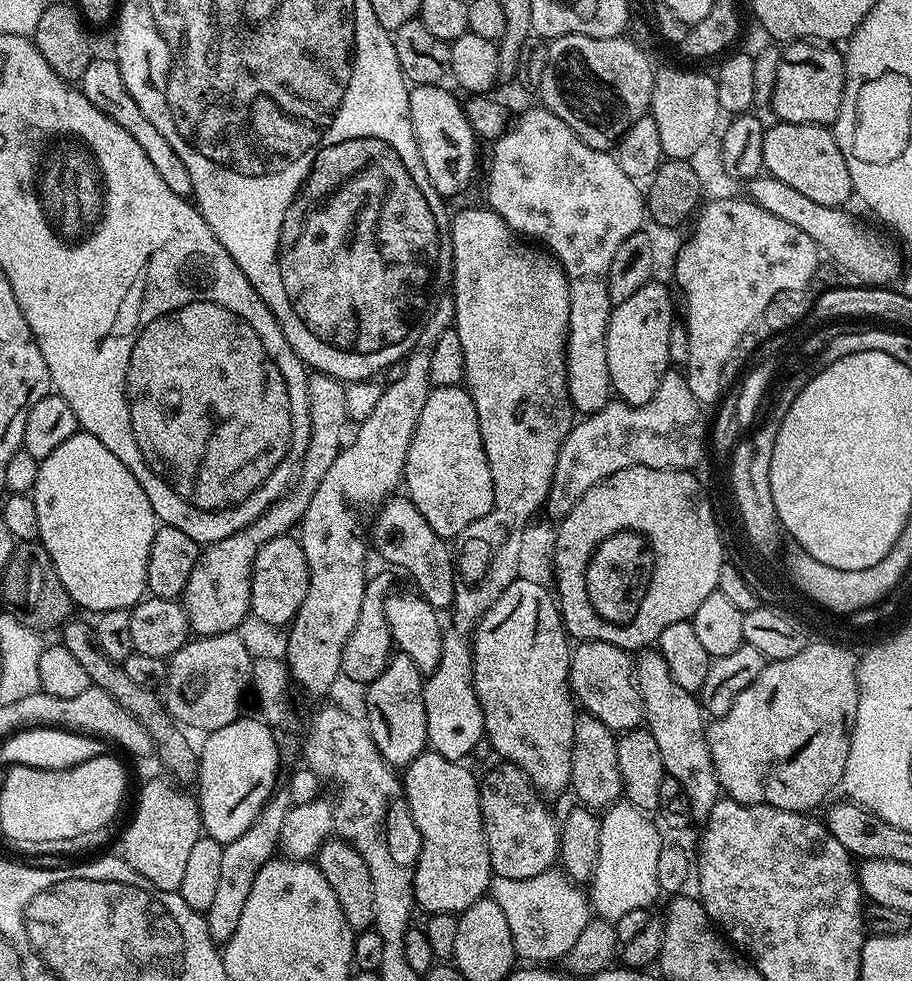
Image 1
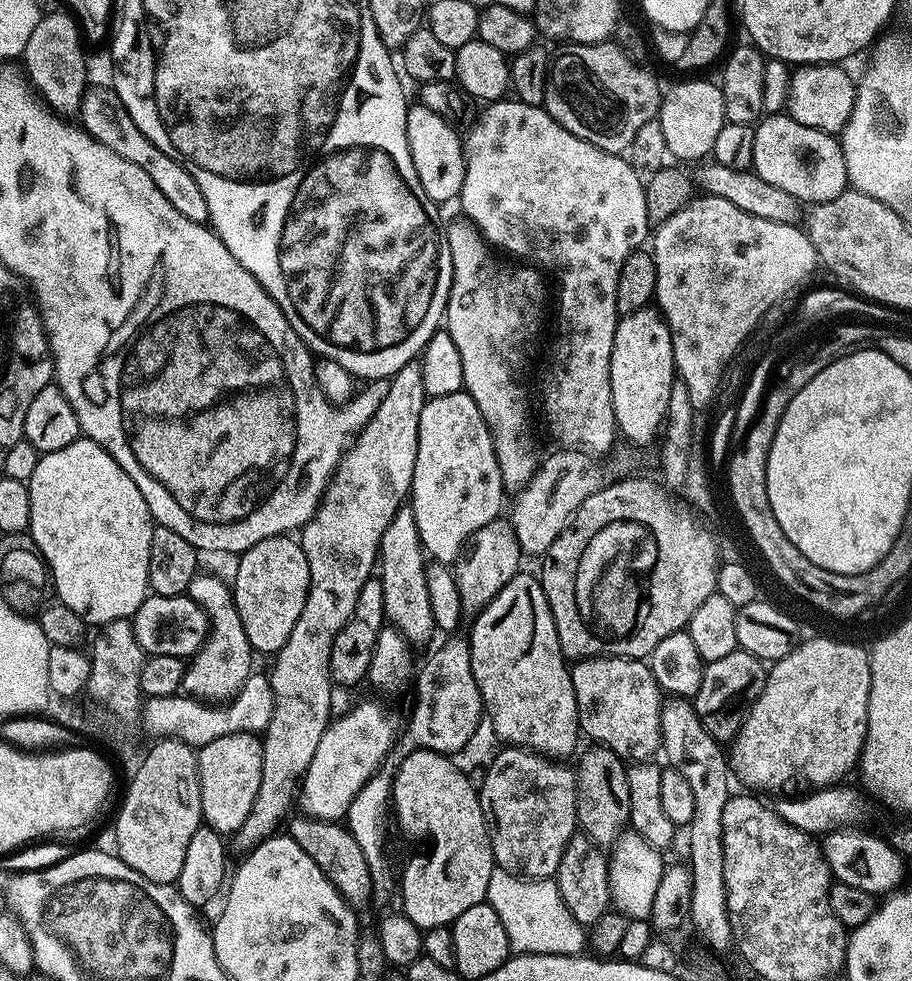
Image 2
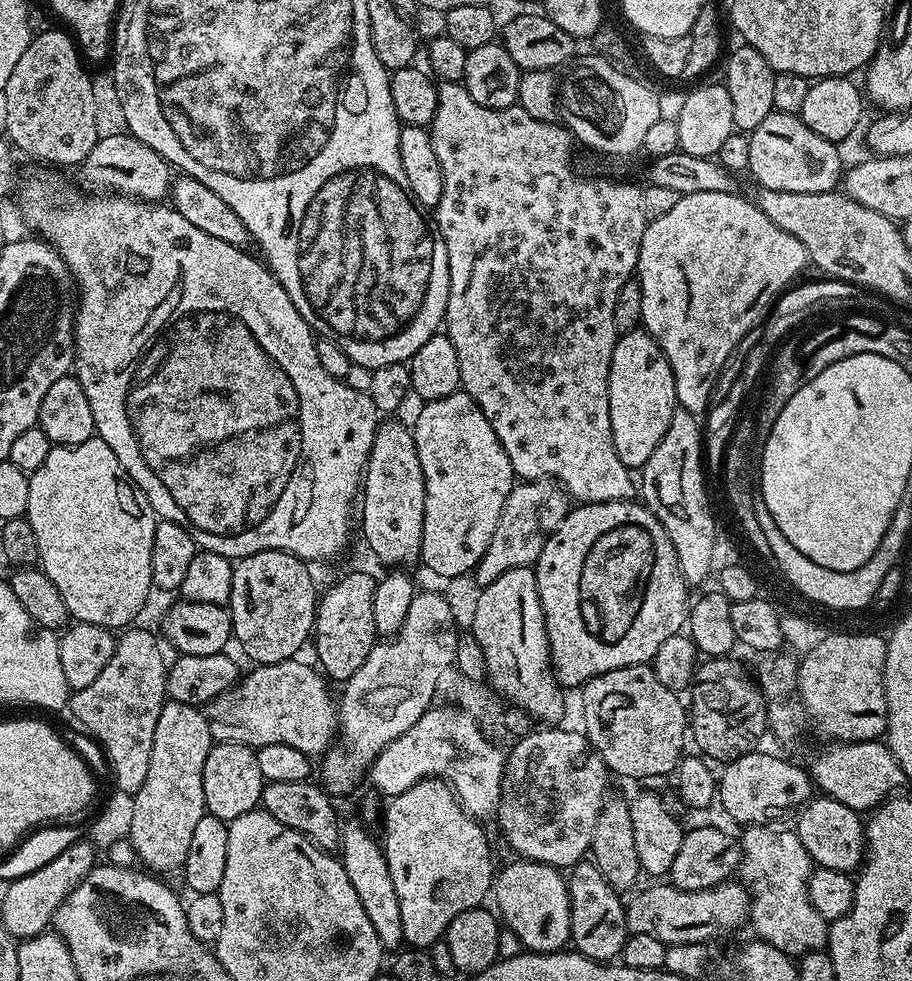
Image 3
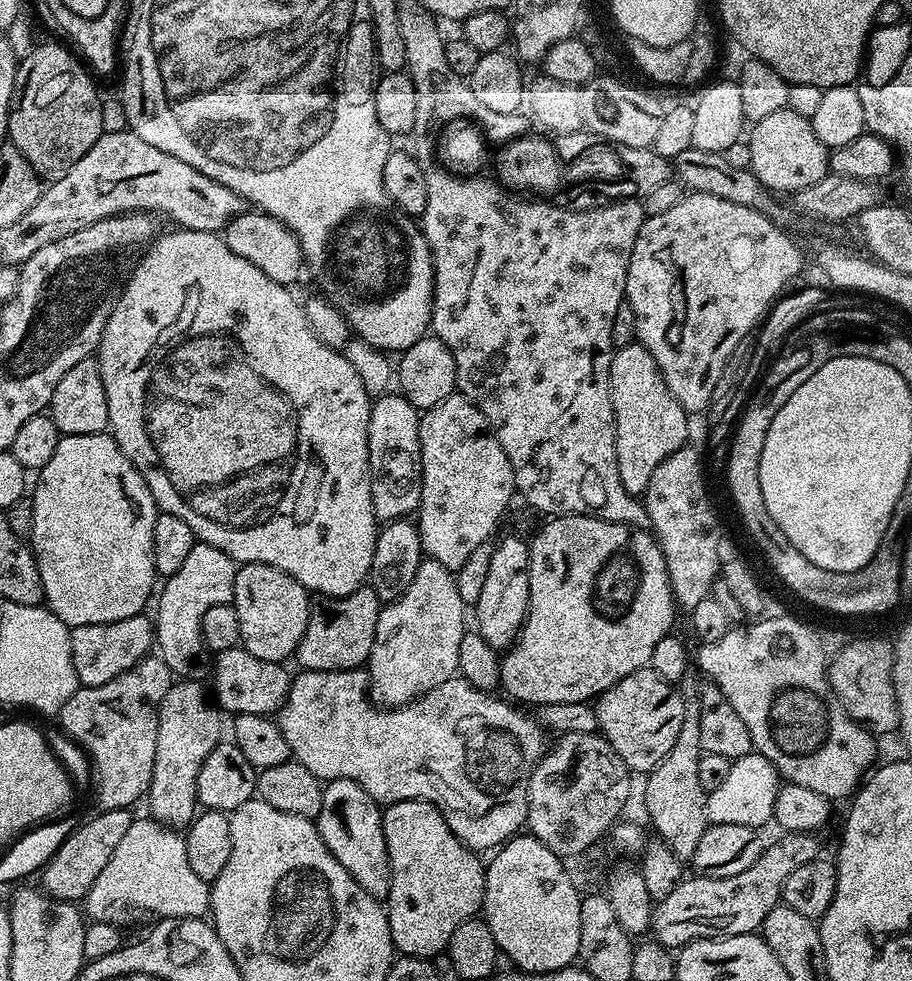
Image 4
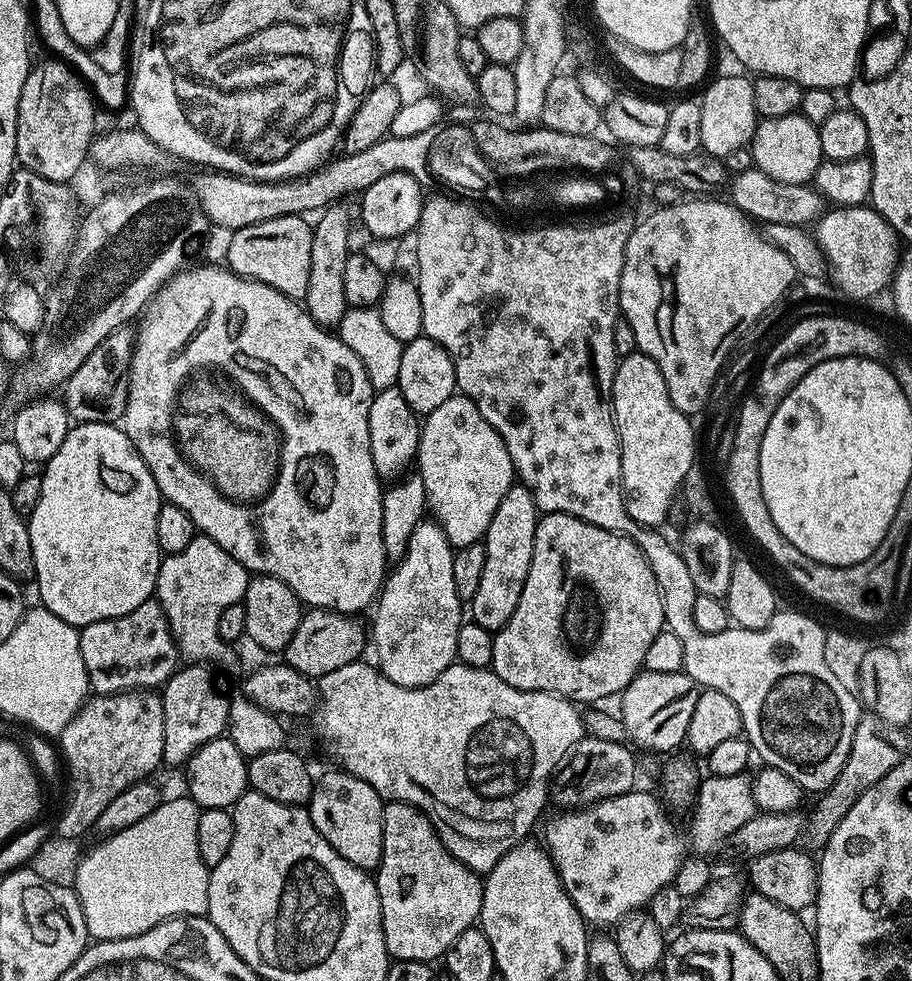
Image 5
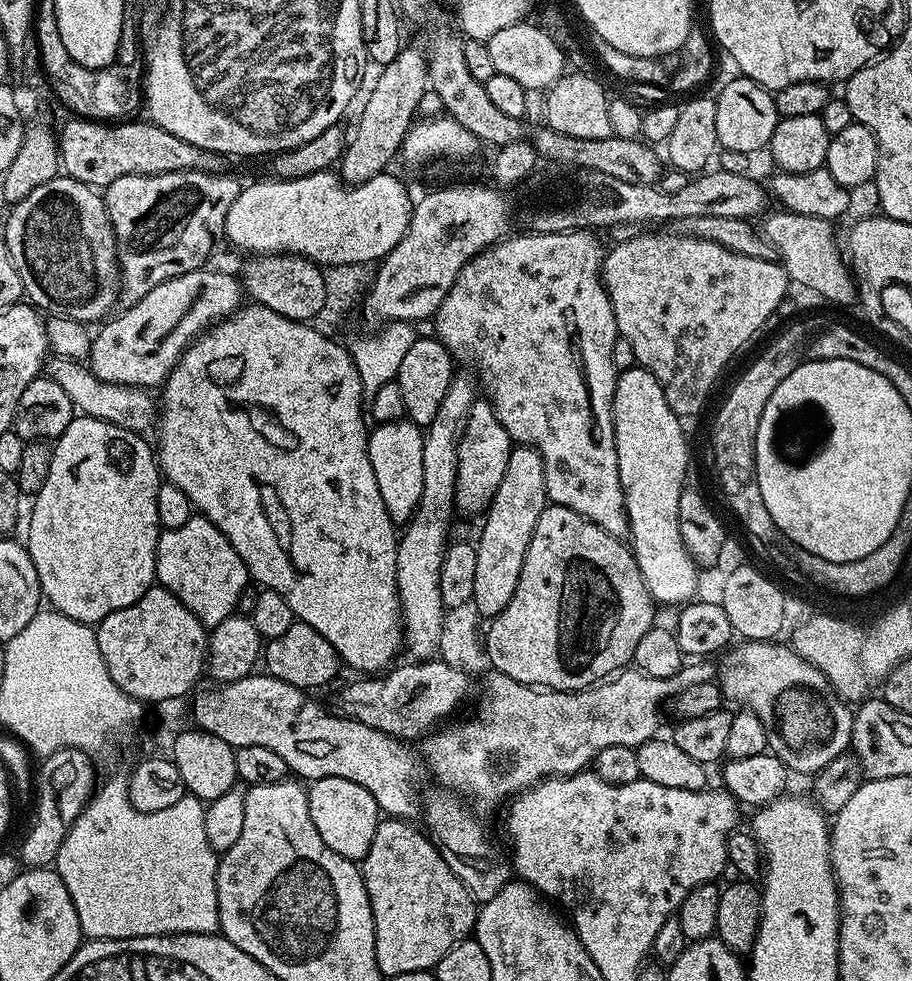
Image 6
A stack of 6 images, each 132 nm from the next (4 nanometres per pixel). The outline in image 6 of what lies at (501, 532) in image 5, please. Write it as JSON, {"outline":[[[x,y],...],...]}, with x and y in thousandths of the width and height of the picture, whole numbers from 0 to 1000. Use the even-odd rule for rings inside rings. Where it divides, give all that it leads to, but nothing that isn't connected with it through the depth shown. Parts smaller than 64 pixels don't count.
{"outline":[[[567,452],[559,463],[559,471],[555,471],[555,483],[550,483],[550,491],[546,491],[546,499],[530,523],[526,547],[520,550],[524,573],[518,615],[527,629],[546,627],[555,622],[559,610],[564,610],[568,585],[572,585],[572,573],[577,569],[586,536],[590,536],[590,528],[601,513],[594,463],[584,454]]]}

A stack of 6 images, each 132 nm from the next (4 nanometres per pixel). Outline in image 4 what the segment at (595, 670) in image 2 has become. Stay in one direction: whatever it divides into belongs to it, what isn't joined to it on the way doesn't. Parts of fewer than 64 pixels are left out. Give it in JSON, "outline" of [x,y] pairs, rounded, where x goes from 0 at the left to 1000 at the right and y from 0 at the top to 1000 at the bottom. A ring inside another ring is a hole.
{"outline":[[[708,680],[682,691],[669,699],[669,703],[654,710],[651,723],[657,749],[673,760],[678,773],[682,773],[694,788],[714,787],[730,769],[735,769],[735,760],[739,760],[740,754],[751,745],[750,714],[741,704],[714,680]]]}

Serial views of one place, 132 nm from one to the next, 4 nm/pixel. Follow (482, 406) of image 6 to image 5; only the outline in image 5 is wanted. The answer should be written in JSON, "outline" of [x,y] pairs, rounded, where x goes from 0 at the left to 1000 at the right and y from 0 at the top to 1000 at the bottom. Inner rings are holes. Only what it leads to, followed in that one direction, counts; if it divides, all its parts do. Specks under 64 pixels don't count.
{"outline":[[[498,402],[480,418],[464,425],[454,473],[461,476],[457,478],[467,499],[468,517],[497,560],[527,554],[546,512],[561,497],[564,482],[546,438],[529,426],[514,404]]]}

